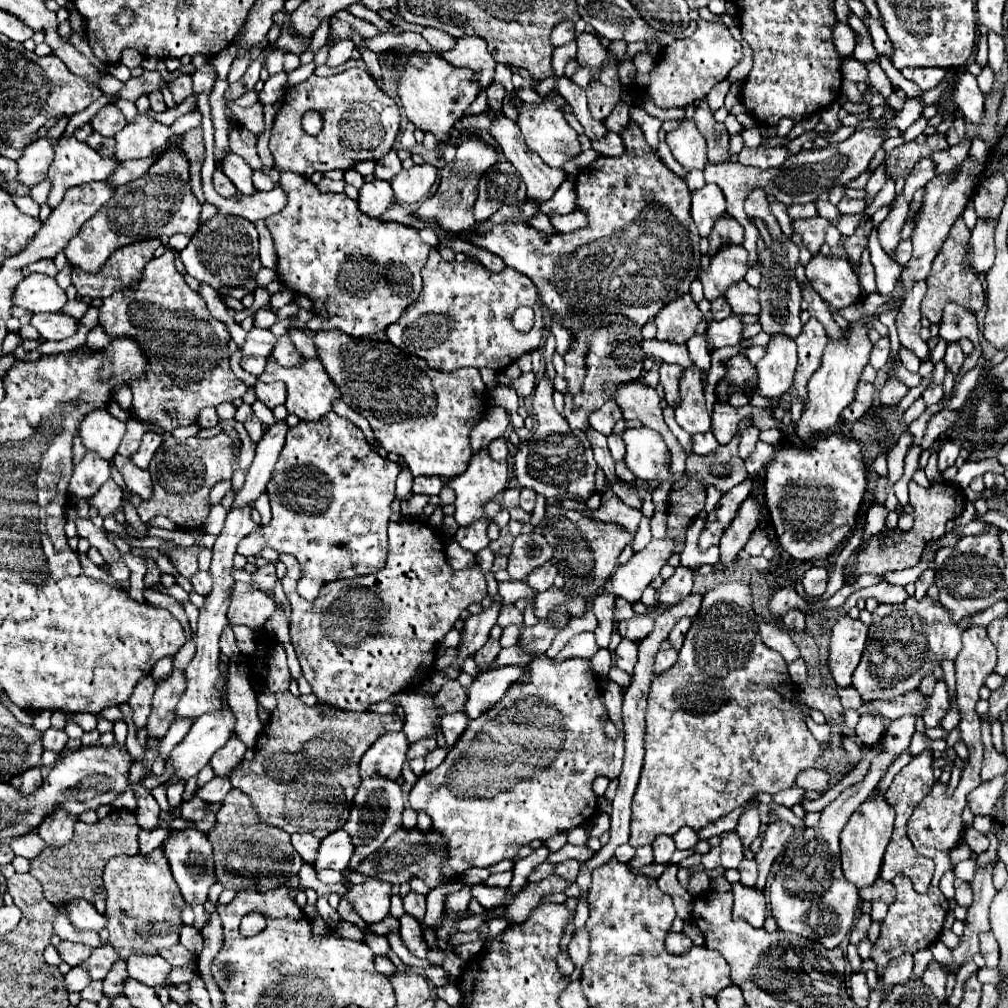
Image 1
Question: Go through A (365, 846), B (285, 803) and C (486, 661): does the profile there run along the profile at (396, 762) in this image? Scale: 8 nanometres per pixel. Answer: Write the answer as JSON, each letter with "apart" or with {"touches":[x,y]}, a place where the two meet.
{"A":{"touches":[382,776]},"B":{"touches":[363,755]},"C":"apart"}

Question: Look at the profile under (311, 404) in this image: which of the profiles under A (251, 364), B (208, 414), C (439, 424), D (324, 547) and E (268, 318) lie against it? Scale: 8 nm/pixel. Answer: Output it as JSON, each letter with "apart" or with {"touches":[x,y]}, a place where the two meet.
{"A":{"touches":[263,369]},"B":"apart","C":{"touches":[329,377]},"D":{"touches":[317,419]},"E":"apart"}

